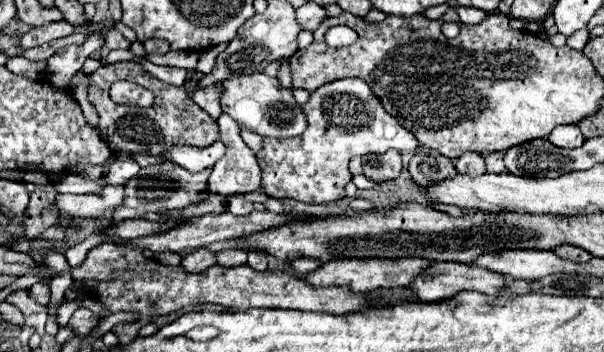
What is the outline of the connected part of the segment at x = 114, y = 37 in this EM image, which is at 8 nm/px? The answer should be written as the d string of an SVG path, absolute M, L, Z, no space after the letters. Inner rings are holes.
M110 30L110 34L106 36L106 42L104 42L104 48L106 50L128 50L130 42L118 30Z

